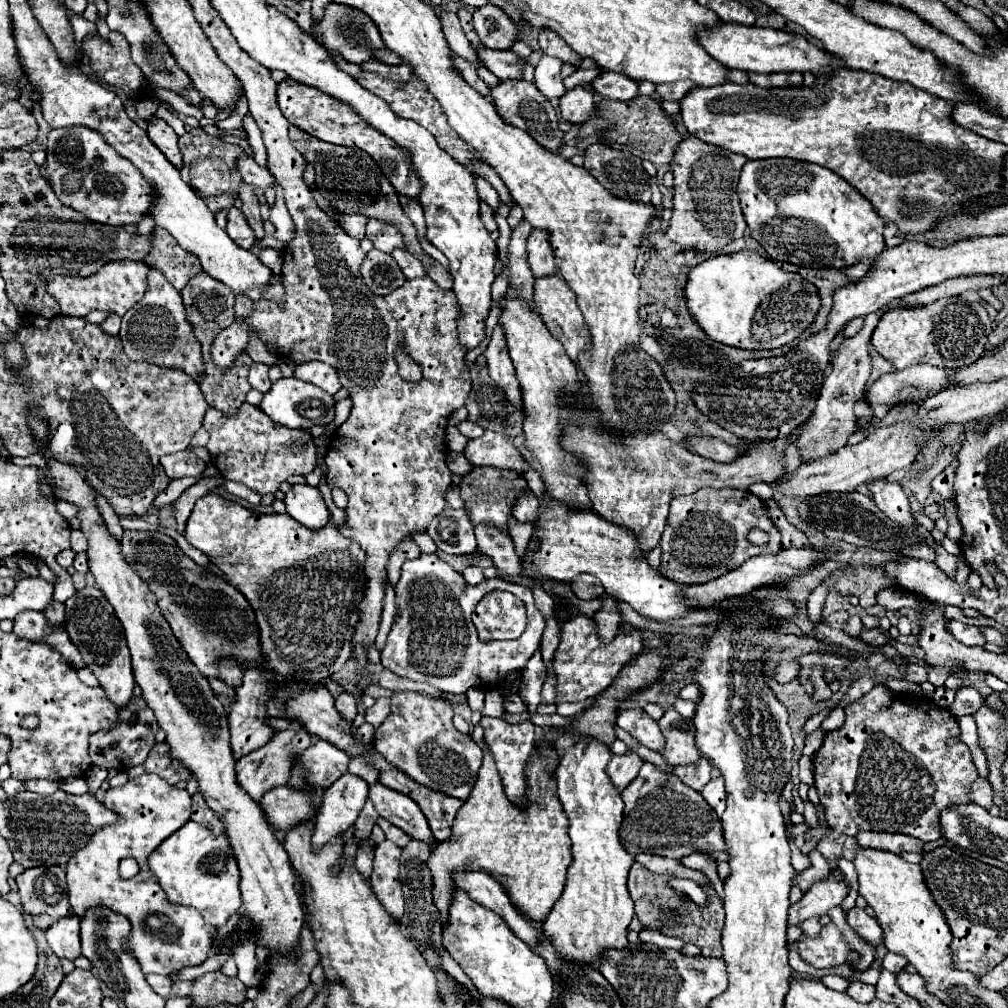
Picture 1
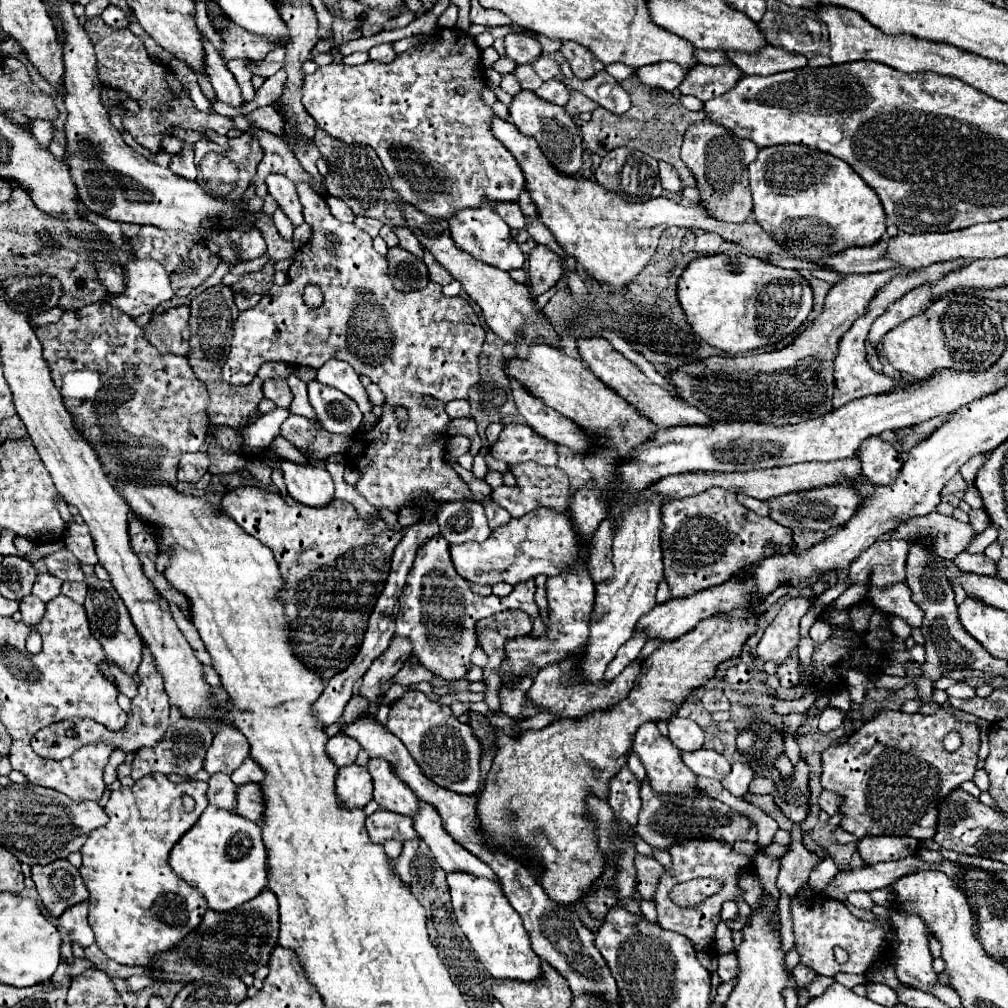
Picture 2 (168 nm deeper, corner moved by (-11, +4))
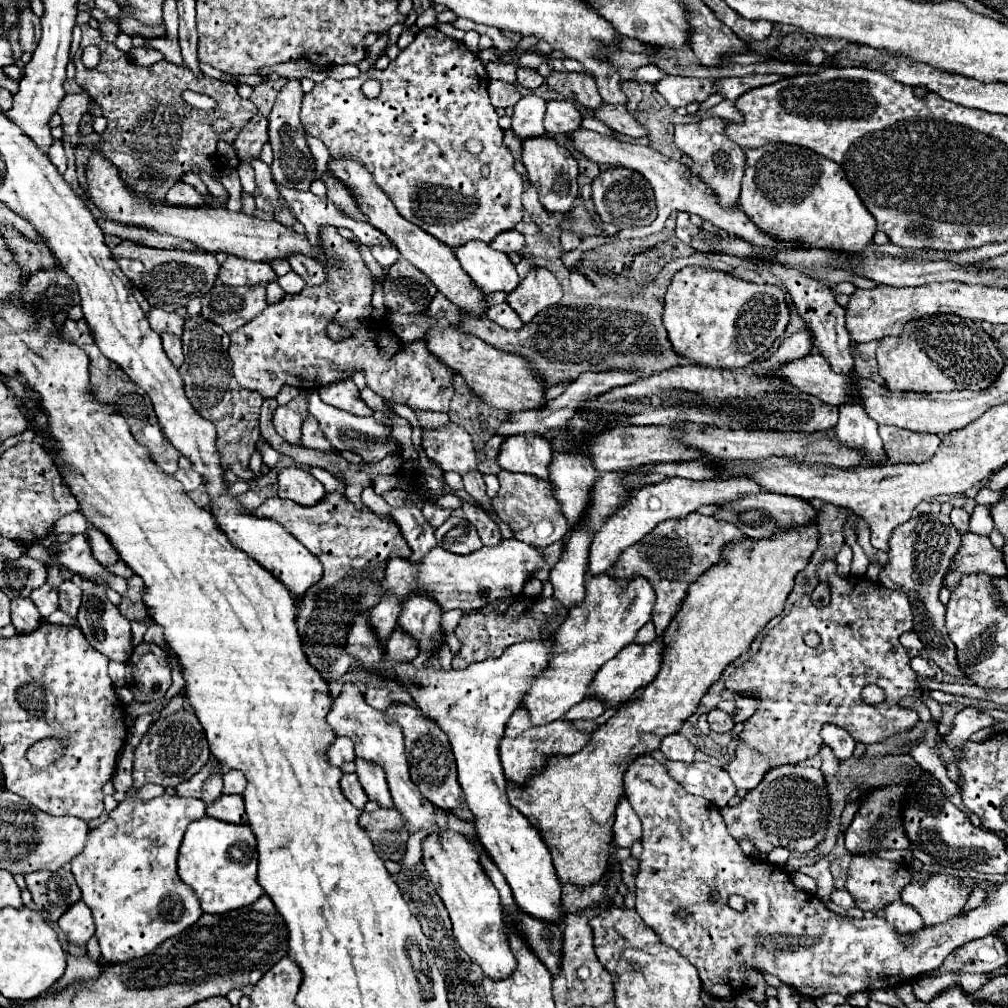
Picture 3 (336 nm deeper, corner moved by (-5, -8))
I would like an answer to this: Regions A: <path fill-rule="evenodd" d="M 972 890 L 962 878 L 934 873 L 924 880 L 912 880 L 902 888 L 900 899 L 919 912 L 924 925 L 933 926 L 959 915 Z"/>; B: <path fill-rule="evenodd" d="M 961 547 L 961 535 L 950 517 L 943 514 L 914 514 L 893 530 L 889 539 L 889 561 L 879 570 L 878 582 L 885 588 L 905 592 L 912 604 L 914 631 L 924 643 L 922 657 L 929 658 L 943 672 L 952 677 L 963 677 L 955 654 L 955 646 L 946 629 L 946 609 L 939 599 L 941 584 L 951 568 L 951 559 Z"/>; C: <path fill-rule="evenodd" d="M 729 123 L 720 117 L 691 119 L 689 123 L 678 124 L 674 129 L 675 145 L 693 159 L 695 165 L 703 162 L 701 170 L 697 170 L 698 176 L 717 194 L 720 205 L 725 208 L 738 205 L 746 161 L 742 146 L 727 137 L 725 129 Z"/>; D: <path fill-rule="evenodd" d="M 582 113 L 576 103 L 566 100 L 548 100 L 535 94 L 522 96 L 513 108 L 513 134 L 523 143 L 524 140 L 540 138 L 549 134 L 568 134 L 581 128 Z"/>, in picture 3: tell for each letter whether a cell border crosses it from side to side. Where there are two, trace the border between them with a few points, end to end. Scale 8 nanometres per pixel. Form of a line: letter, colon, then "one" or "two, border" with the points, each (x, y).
A: one
B: one
C: one
D: two, border (546, 101), (543, 117), (543, 127), (546, 132)

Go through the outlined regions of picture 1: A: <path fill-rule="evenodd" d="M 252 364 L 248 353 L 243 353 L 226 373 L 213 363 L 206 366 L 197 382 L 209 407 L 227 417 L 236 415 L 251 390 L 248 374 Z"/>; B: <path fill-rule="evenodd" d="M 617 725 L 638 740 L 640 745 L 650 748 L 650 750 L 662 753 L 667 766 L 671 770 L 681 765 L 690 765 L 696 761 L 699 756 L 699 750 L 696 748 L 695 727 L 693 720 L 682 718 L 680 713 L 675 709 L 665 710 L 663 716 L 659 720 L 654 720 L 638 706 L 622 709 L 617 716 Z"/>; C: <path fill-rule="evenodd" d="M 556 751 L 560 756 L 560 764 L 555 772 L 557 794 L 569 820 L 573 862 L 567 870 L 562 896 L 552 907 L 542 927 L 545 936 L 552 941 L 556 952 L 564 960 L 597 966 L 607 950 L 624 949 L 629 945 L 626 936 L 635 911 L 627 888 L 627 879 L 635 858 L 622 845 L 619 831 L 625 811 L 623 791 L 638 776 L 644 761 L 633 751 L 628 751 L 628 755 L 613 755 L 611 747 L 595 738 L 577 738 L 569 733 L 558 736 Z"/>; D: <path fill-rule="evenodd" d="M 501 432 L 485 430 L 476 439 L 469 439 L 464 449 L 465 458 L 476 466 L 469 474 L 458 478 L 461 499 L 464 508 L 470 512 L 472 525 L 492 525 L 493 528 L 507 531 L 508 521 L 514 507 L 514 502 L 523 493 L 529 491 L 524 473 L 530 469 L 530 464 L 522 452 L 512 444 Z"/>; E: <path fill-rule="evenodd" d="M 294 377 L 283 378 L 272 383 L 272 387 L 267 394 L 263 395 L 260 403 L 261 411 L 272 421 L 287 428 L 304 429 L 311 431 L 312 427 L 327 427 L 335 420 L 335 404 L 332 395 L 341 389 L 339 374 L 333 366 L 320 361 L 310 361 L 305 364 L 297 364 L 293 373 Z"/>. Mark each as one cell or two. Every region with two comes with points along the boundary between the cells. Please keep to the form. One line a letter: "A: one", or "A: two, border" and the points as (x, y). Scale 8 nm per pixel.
A: one
B: two, border (657, 720), (657, 726), (665, 740), (662, 753)
C: two, border (612, 754), (607, 762), (605, 771), (609, 782), (622, 794)
D: two, border (476, 467), (500, 467), (523, 475)
E: two, border (294, 377), (318, 385), (331, 395)

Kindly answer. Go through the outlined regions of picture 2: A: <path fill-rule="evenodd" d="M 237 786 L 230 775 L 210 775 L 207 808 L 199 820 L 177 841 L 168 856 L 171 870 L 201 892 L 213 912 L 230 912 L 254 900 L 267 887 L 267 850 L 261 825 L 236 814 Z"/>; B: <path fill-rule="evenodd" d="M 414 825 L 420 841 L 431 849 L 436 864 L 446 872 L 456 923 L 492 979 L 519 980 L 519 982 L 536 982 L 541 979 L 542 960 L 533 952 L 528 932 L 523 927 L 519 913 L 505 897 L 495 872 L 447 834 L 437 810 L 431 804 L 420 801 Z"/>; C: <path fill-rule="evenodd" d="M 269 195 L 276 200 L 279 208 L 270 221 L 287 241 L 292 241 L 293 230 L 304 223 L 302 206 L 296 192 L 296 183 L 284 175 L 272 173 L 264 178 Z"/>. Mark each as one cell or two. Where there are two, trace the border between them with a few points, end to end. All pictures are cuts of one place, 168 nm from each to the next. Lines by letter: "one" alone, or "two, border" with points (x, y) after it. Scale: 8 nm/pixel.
A: two, border (208, 805), (222, 809), (235, 813)
B: two, border (446, 874), (453, 871), (464, 871), (479, 877), (490, 878), (498, 883)
C: two, border (279, 206), (287, 217), (295, 227)

